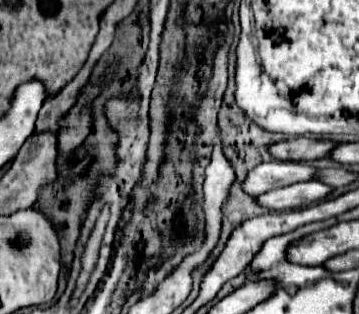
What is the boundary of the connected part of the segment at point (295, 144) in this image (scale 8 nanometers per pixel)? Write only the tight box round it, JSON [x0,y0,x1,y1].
[271,136,339,162]

